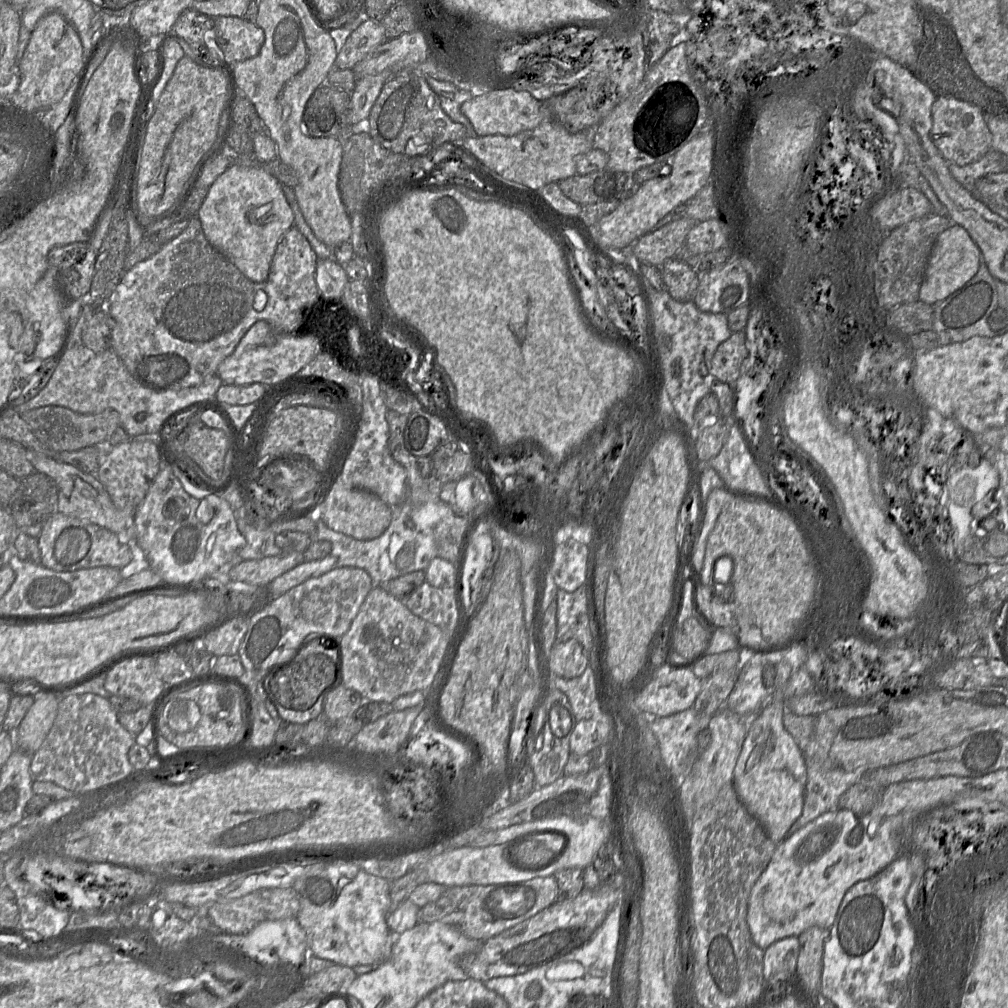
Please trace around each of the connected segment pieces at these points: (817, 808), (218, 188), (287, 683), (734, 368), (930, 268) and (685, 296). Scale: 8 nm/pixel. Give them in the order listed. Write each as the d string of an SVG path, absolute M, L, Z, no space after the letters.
M806 759L806 767L803 811L788 830L787 838L820 815L838 810L840 797L869 773L844 771L842 768L821 769L817 759Z
M231 164L210 186L197 212L206 239L247 279L260 283L267 279L271 261L282 235L293 226L294 214L281 182L259 167Z
M309 634L312 640L304 646L289 665L264 680L264 690L281 720L305 725L322 716L323 703L329 692L342 683L337 640Z
M745 331L732 332L730 337L716 349L710 362L710 374L733 387L740 375L741 364L748 356L745 344Z
M954 223L950 228L939 234L935 241L920 286L919 300L933 305L935 302L947 298L976 275L980 262L980 249L967 230Z
M670 258L660 267L666 290L679 302L693 301L699 285L698 272L685 260Z

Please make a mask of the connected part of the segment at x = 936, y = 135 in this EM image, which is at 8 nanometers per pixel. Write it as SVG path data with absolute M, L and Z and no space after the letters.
M937 96L931 113L931 139L949 163L967 165L979 160L992 149L992 135L980 108L958 98Z

